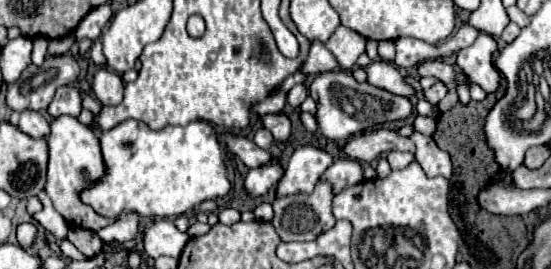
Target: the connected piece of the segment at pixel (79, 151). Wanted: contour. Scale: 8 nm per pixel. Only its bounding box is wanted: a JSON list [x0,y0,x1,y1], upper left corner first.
[46,116,116,232]

